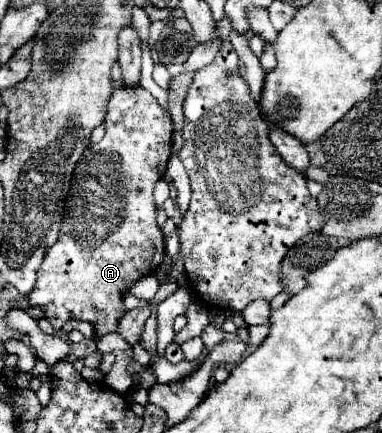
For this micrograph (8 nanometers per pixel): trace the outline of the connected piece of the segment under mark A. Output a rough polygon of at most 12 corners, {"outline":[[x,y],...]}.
{"outline":[[116,87],[30,307],[118,329],[164,261],[172,119]]}

